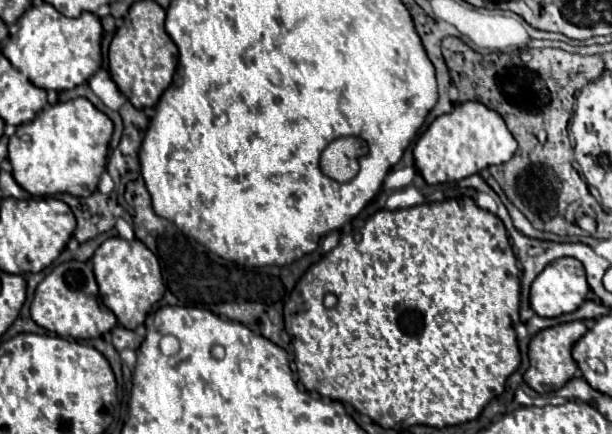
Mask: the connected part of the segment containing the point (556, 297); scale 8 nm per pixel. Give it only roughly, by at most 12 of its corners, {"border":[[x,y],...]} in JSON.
{"border":[[559,258],[531,286],[539,316],[573,312],[589,294],[577,258]]}

